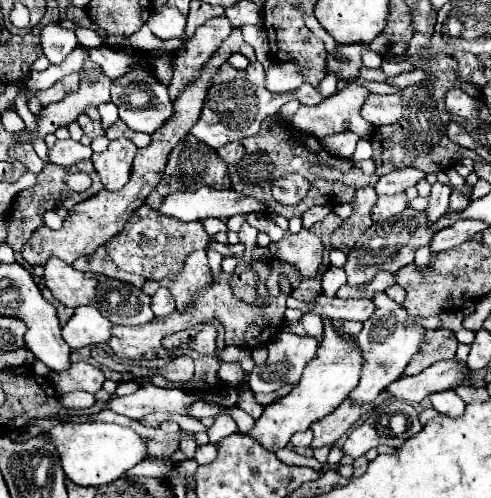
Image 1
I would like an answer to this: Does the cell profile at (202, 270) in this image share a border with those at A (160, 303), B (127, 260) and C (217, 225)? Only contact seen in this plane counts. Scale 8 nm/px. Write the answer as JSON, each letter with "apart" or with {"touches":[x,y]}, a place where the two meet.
{"A":{"touches":[167,291]},"B":{"touches":[193,251]},"C":"apart"}

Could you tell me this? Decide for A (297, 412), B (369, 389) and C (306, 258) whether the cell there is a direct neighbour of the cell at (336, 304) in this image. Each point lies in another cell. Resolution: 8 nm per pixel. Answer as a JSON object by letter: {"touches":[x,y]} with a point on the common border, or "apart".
{"A":{"touches":[326,315]},"B":{"touches":[373,312]},"C":"apart"}

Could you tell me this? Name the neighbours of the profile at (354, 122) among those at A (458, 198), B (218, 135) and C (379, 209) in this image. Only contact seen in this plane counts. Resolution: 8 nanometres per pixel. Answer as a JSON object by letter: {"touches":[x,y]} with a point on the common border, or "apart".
{"A":"apart","B":{"touches":[315,104]},"C":"apart"}

